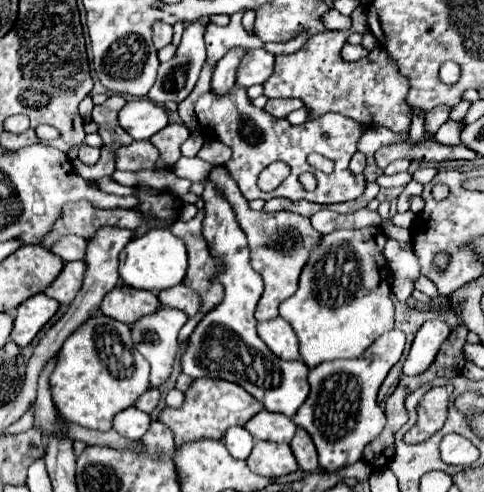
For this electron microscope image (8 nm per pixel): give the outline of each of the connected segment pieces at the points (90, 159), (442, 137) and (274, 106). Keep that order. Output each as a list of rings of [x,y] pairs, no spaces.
[[[91,146],[83,148],[83,150],[79,152],[79,160],[81,160],[83,164],[87,164],[87,166],[95,164],[95,162],[99,160],[99,148],[91,148]]]
[[[447,120],[441,128],[439,128],[439,132],[437,132],[437,140],[439,142],[443,142],[443,144],[455,144],[455,138],[453,136],[457,136],[459,138],[459,134],[461,134],[461,130],[463,130],[463,120]]]
[[[269,100],[265,106],[265,110],[275,118],[287,118],[287,114],[297,108],[303,108],[301,100]]]

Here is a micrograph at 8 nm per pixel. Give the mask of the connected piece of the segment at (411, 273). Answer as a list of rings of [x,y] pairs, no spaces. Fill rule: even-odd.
[[[387,240],[385,246],[385,258],[389,260],[391,278],[393,278],[393,294],[397,300],[405,302],[413,292],[413,280],[421,276],[421,268],[417,264],[417,256],[413,256],[411,240],[409,246],[403,250],[397,240]]]

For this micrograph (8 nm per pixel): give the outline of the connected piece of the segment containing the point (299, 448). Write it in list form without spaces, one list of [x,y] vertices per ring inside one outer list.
[[[299,428],[295,438],[291,440],[291,450],[293,450],[293,454],[295,454],[297,462],[299,462],[299,468],[303,472],[311,474],[311,472],[319,470],[319,460],[317,460],[315,444],[313,444],[311,436],[303,428]]]

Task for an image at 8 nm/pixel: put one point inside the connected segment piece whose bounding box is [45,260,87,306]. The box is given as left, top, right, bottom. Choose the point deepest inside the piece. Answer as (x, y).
(65, 288)

